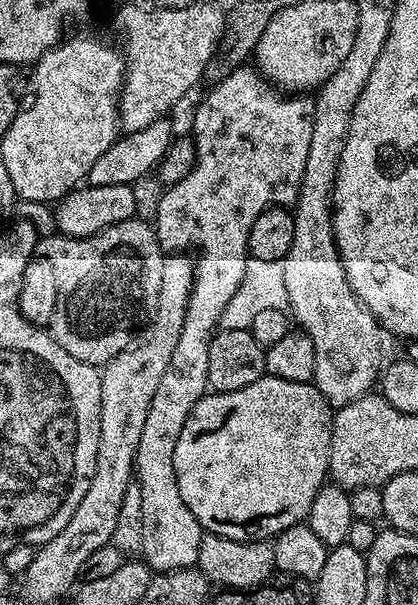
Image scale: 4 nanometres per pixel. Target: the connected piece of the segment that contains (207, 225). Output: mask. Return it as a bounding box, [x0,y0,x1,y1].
[133,65,317,572]

